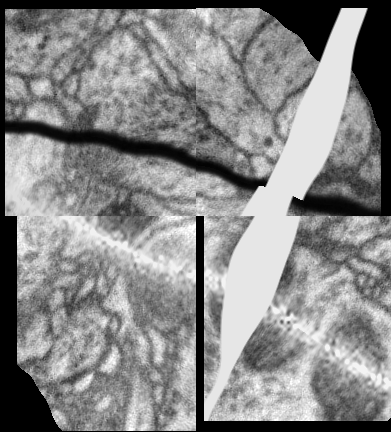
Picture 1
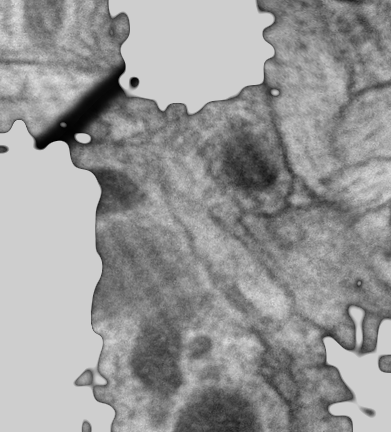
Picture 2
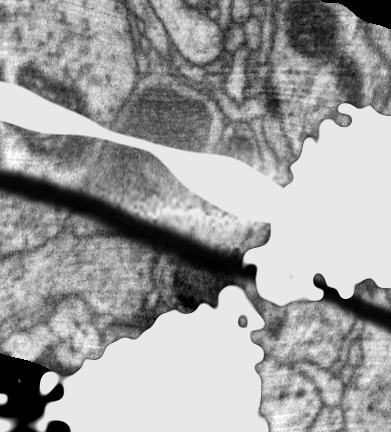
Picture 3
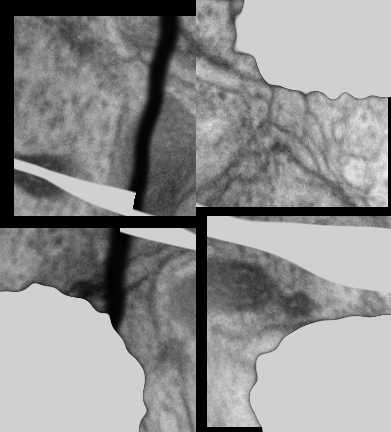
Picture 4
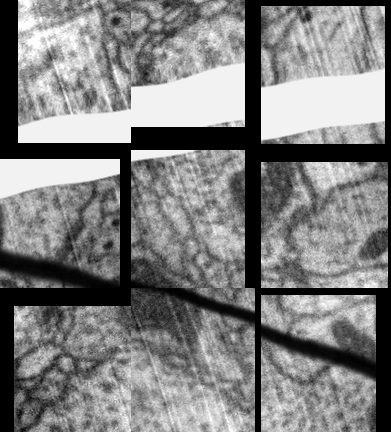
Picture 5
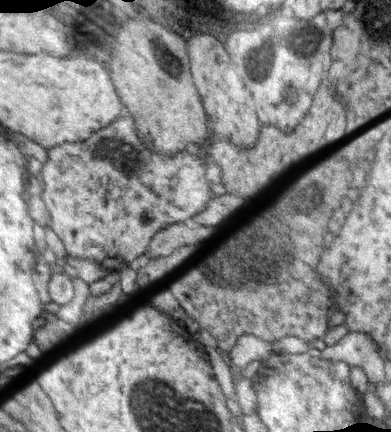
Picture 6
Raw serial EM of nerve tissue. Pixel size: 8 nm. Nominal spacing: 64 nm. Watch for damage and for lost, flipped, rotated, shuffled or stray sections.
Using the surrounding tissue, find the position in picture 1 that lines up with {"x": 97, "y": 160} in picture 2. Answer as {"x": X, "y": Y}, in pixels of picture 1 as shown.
{"x": 91, "y": 212}

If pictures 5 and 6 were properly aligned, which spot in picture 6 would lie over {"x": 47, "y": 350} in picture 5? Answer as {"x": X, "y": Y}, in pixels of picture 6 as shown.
{"x": 320, "y": 362}

